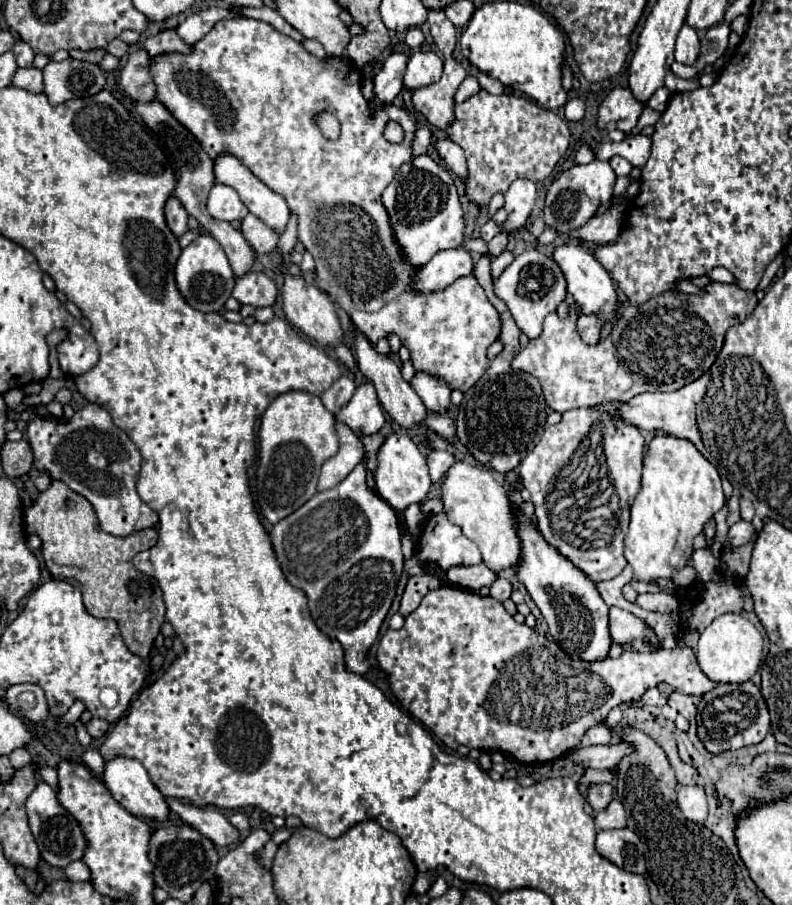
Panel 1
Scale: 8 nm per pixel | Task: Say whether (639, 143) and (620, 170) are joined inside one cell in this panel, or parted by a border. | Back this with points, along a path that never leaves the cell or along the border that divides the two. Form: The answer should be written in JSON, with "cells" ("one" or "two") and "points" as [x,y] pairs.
{"cells":"two","points":[[609,161],[613,156],[621,155],[622,158],[626,158],[634,167]]}

